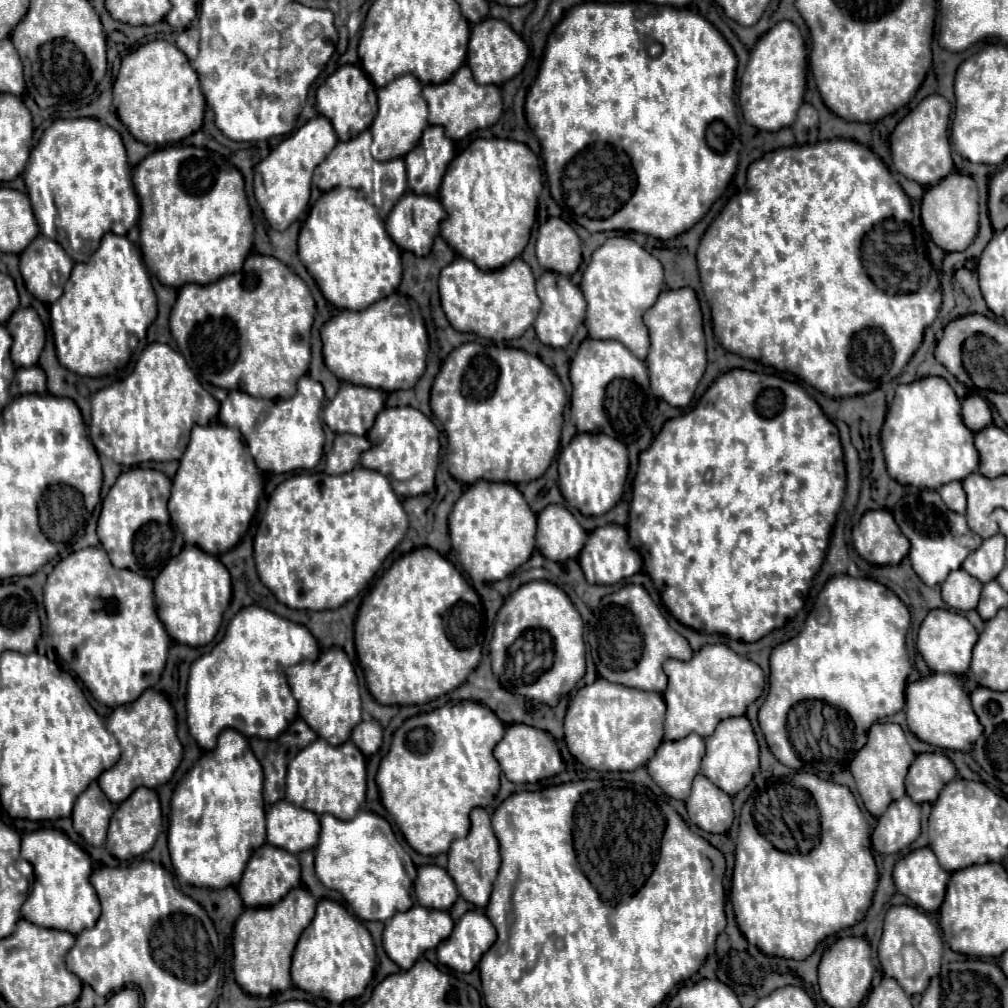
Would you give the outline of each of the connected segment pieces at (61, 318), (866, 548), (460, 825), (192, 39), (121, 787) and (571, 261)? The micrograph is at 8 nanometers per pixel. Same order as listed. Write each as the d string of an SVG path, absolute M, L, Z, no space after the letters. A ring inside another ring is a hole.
M104 235L100 247L86 263L76 263L70 275L70 283L64 287L62 297L50 307L50 325L54 333L56 355L62 367L82 377L108 377L122 369L139 341L146 338L148 325L156 319L156 293L150 285L148 271L142 263L140 249L120 235Z
M868 511L852 531L857 553L876 565L898 565L910 549L910 541L898 531L890 511Z
M456 701L446 703L440 709L422 713L404 721L394 733L388 755L380 761L376 783L380 789L382 803L392 815L408 845L420 855L448 853L450 843L458 837L466 837L470 831L470 811L474 807L488 807L500 789L500 765L492 751L502 739L506 725L482 703Z
M188 27L184 29L178 39L176 39L176 47L190 59L194 61L196 55L198 55L198 39L200 39L200 33L196 27Z
M148 689L140 695L140 699L116 707L110 715L106 719L106 727L118 741L122 757L112 769L104 771L98 779L98 785L102 787L102 791L106 791L106 797L112 803L122 803L138 787L154 789L158 785L168 783L182 759L182 743L176 735L174 709L168 699L162 693Z
M550 217L538 229L536 257L544 269L570 277L576 273L582 261L580 239L576 231L566 221Z

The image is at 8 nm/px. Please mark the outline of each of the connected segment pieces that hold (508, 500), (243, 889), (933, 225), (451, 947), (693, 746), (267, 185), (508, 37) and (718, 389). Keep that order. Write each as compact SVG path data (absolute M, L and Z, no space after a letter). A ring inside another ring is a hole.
M478 481L470 485L454 503L448 523L452 551L472 581L502 581L526 563L534 551L536 515L528 507L524 495L510 483Z
M264 845L250 857L242 881L238 885L238 893L246 907L264 907L278 903L290 889L298 885L300 885L300 863L296 855L272 845Z
M950 173L938 185L930 187L922 199L922 225L942 251L966 251L978 233L978 189L974 179Z
M482 911L464 913L452 935L438 945L438 961L454 971L470 973L480 957L492 947L496 931Z
M688 735L678 741L664 741L656 755L648 761L646 769L652 781L672 799L686 801L692 781L700 771L700 763L706 755L704 739L700 735Z
M318 115L308 123L304 123L290 137L286 137L262 163L256 165L254 193L272 229L286 231L308 209L312 173L316 165L322 163L322 159L326 159L326 155L336 147L336 143L338 143L338 137L330 121Z
M484 19L482 23L472 27L470 35L470 49L468 49L468 67L474 73L474 79L480 85L502 85L516 77L528 59L528 47L520 39L518 33L510 29L508 23L500 19Z
M732 369L714 381L714 385L698 401L698 407L684 413L680 419L666 421L662 431L652 441L652 445L640 455L640 465L632 491L630 521L626 529L630 535L630 545L644 559L646 573L654 581L656 589L660 591L662 603L666 605L668 613L676 621L680 621L682 625L694 631L718 633L718 635L726 635L728 639L750 643L762 639L774 629L784 627L784 623L804 607L810 583L824 561L830 531L836 513L842 505L844 491L846 491L846 469L844 469L844 455L842 455L838 429L822 413L822 409L818 409L818 403L810 399L810 395L800 385L784 381L776 375Z

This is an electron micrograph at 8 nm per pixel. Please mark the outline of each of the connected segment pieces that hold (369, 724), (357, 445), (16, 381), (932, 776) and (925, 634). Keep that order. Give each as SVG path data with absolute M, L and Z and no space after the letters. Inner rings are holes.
M364 719L358 727L354 727L352 741L366 757L378 753L380 745L382 745L382 727L380 727L380 723L376 719Z
M338 434L334 439L334 447L326 455L325 473L328 475L342 475L352 471L358 465L362 451L370 448L370 441L366 436Z
M40 367L18 369L10 385L10 393L14 397L29 393L44 395L46 391L46 375Z
M920 753L906 775L906 795L914 803L934 803L946 783L956 777L954 763L942 753Z
M932 609L920 625L916 647L918 653L924 657L926 665L930 667L930 671L964 675L970 667L970 655L976 641L978 641L978 633L964 615L948 609Z

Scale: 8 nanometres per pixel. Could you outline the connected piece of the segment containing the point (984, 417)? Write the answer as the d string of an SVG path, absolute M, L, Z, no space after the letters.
M968 395L962 401L962 419L974 433L978 433L982 427L992 425L992 411L986 399L982 399L980 395Z

